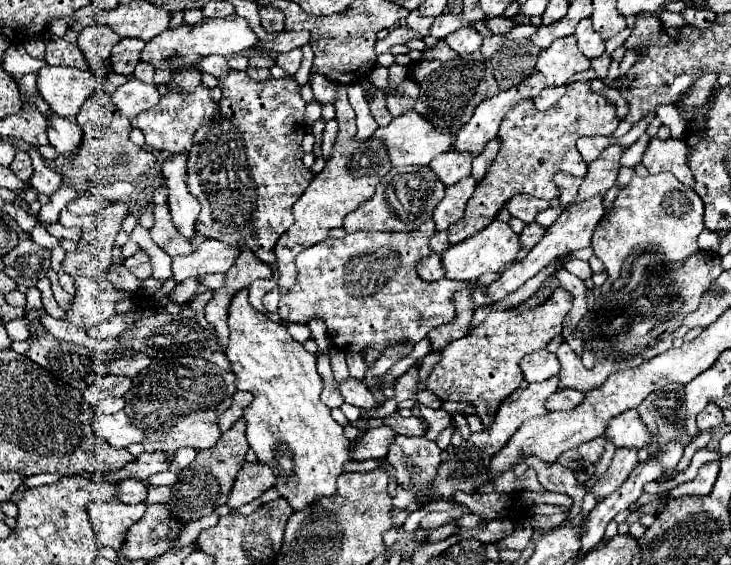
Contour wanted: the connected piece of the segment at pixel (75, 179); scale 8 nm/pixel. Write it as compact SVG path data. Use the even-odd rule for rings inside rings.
M101 83L101 87L95 91L95 95L91 95L83 103L83 107L81 107L81 111L77 113L75 119L77 119L79 127L83 129L81 149L71 157L61 155L61 157L55 159L55 163L47 163L61 177L65 177L75 189L87 193L91 183L113 183L117 179L125 179L125 181L133 183L141 171L149 171L149 179L155 177L155 173L153 173L155 167L157 167L155 155L147 153L141 147L137 147L135 143L131 143L131 139L129 139L131 123L111 103L111 89L107 89L105 83ZM117 157L123 157L125 163L115 165ZM137 161L145 161L145 163L137 163Z

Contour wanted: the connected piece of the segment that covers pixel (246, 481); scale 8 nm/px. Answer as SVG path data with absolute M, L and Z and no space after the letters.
M259 461L243 463L241 471L237 473L237 481L233 485L227 505L231 509L237 509L245 503L251 503L253 499L263 495L273 485L275 485L275 475L273 475L271 467L267 467L265 463L259 463Z

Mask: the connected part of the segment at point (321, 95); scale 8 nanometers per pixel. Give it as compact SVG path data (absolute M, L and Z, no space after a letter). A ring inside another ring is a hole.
M313 71L311 77L309 77L309 85L313 85L313 95L315 95L315 99L319 103L323 103L323 105L325 103L333 103L333 99L335 99L335 85L337 83L333 83L333 81L325 79L321 73Z

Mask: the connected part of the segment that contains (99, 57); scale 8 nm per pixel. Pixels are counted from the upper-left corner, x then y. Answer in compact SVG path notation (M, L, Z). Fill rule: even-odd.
M91 25L79 31L77 47L85 55L89 63L89 71L95 77L101 77L105 69L111 65L109 55L111 55L111 49L119 43L119 39L121 37L115 35L109 27L101 27L101 25Z

